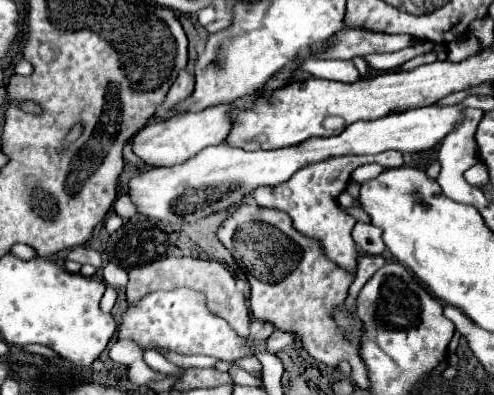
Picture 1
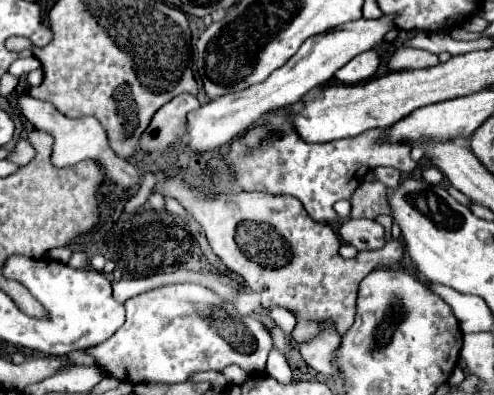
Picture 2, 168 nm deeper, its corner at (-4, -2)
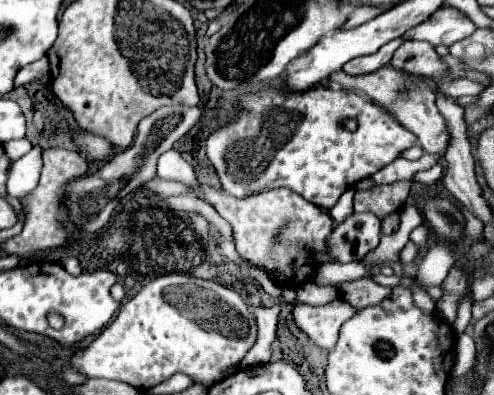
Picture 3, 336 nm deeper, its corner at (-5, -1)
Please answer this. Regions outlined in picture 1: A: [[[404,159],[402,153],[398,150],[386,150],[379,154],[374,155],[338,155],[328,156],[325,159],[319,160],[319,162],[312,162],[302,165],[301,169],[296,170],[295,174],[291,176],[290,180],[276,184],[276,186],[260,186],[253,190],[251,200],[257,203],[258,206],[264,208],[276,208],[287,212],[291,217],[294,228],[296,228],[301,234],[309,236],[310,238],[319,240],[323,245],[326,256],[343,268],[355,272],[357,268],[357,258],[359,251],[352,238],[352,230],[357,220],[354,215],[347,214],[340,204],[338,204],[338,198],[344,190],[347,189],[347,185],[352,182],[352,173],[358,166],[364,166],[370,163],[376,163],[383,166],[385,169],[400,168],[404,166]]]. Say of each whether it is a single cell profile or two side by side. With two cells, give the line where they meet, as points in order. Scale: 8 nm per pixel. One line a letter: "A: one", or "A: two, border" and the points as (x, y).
A: one

